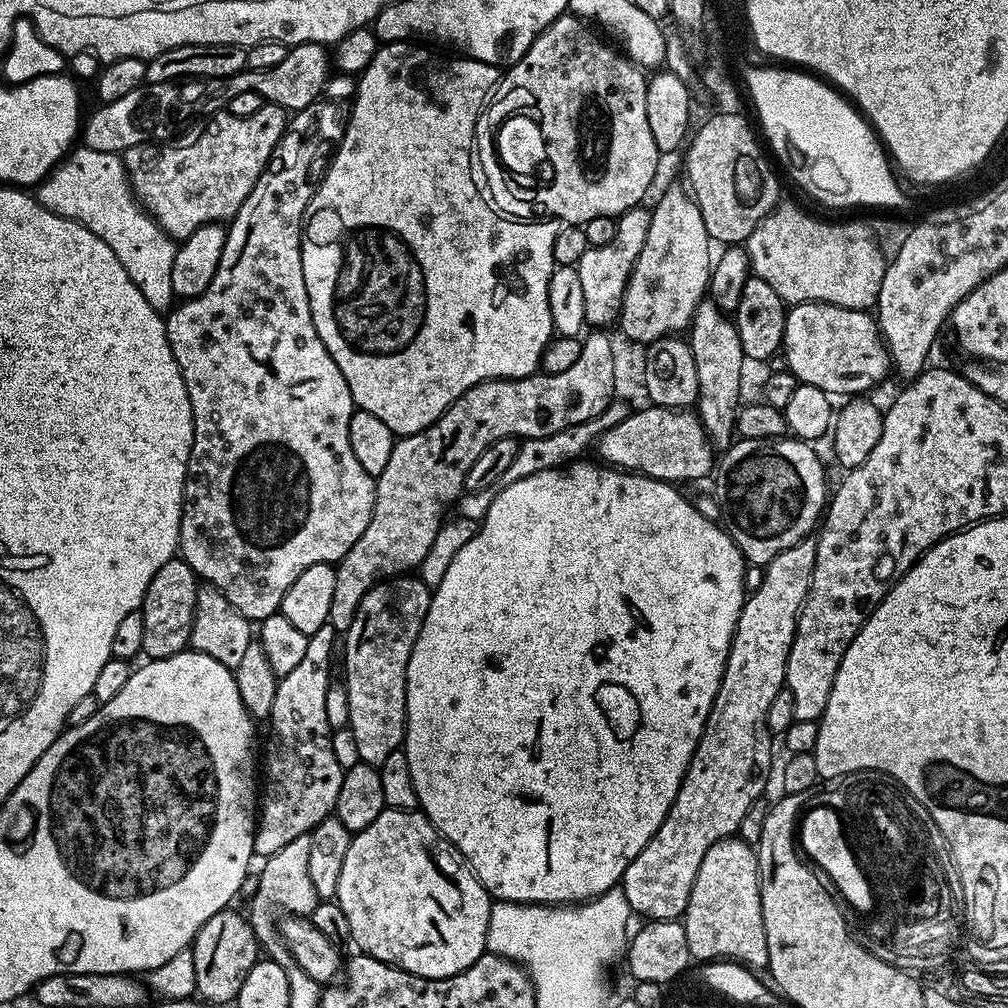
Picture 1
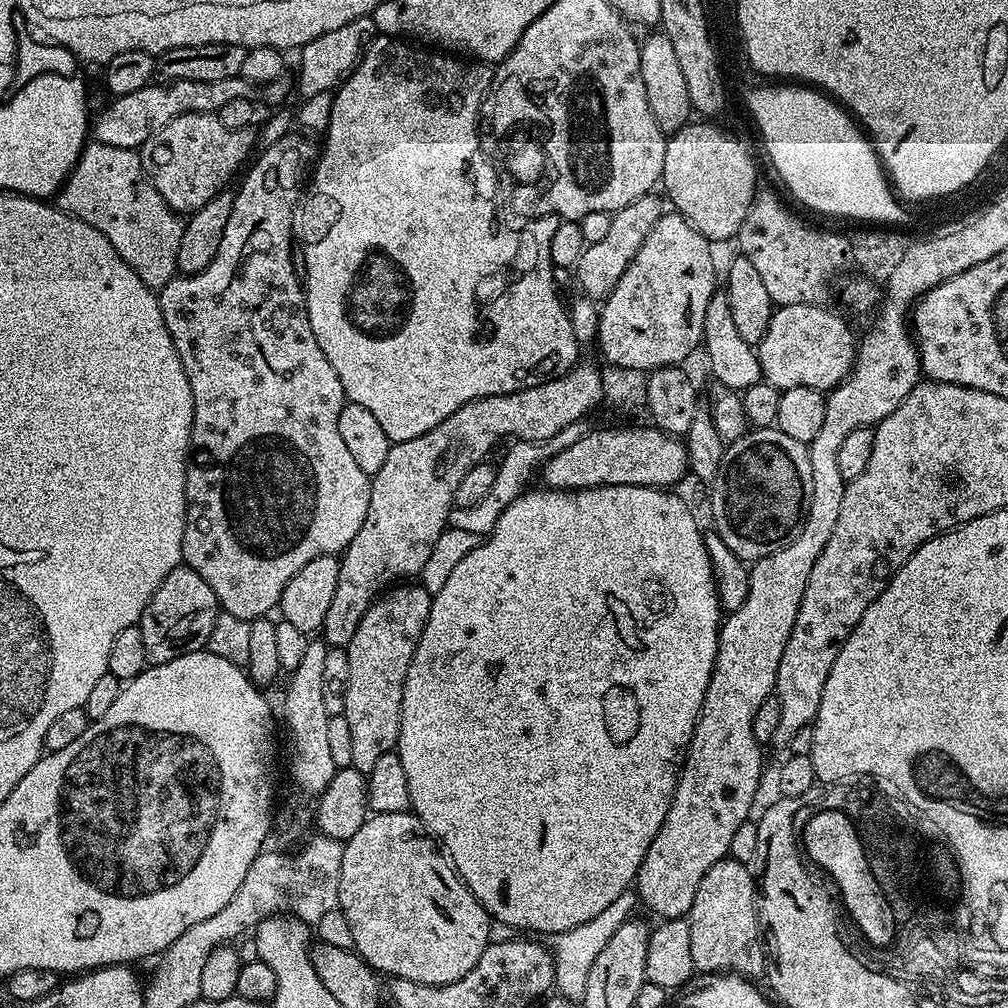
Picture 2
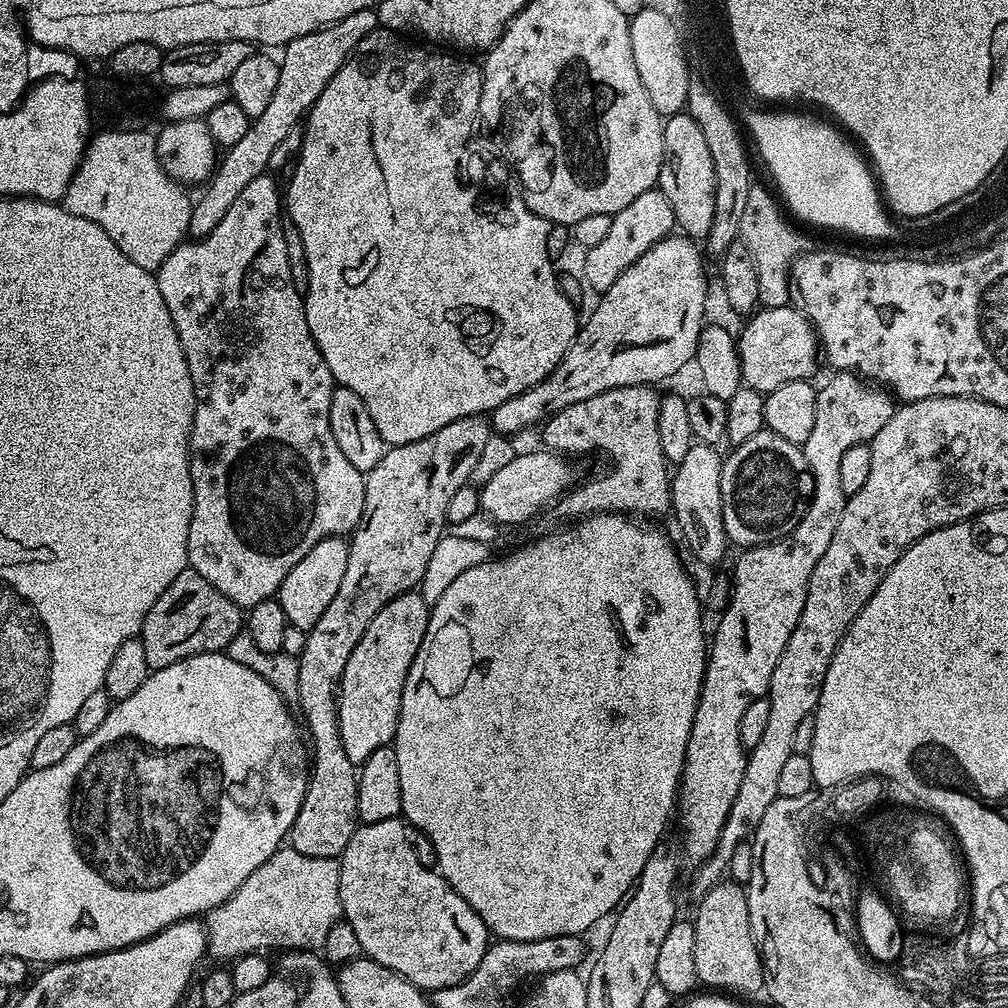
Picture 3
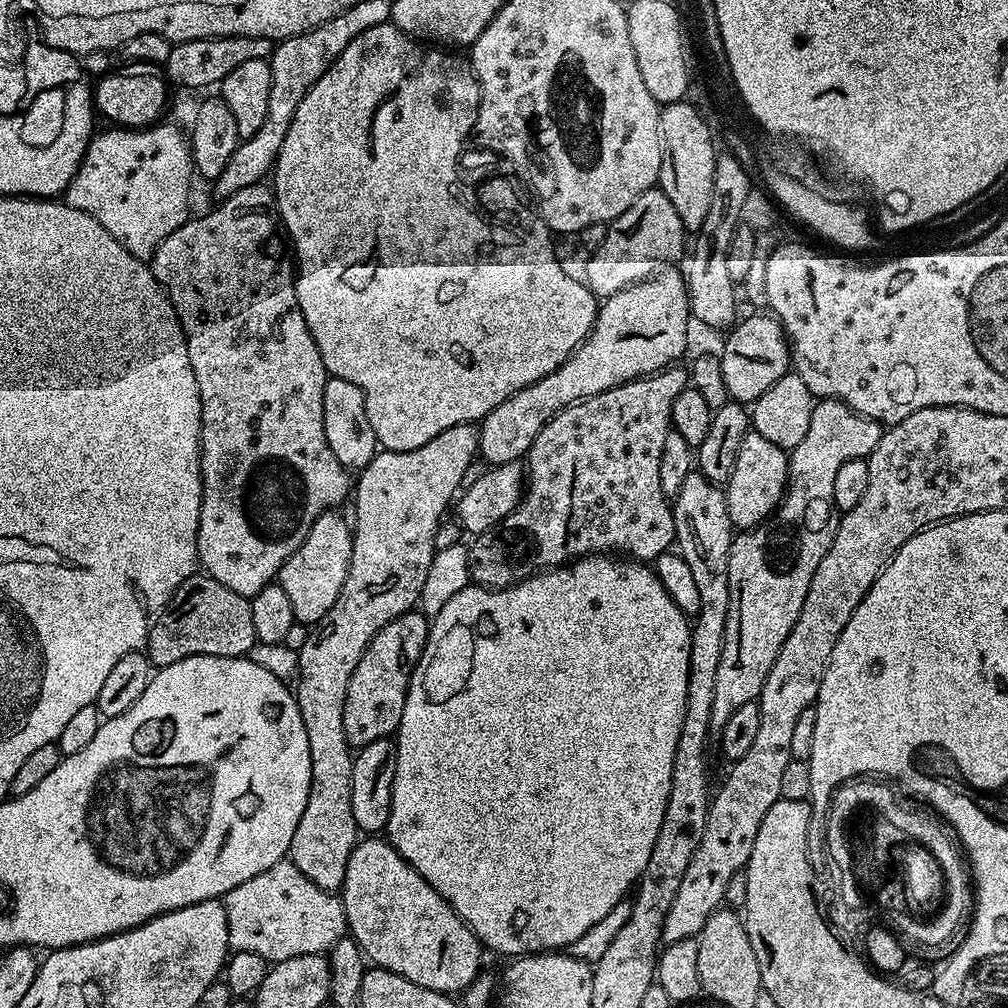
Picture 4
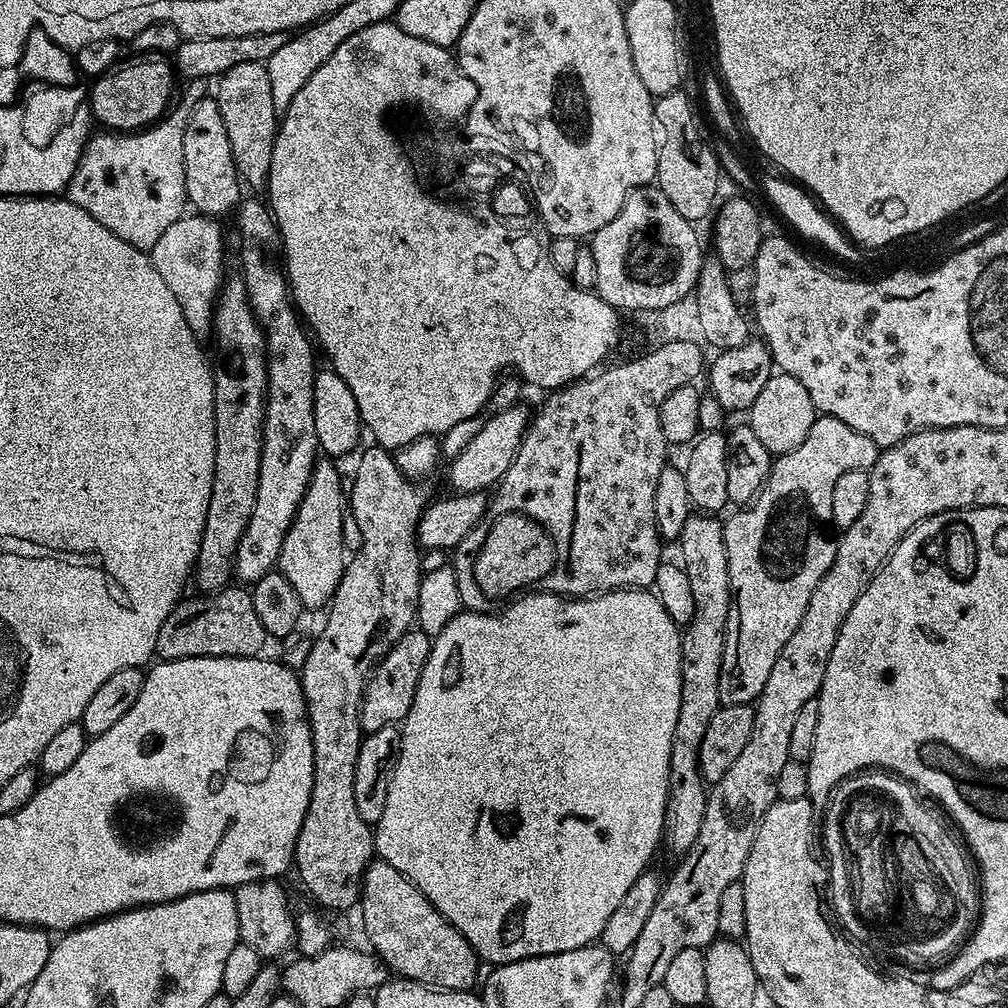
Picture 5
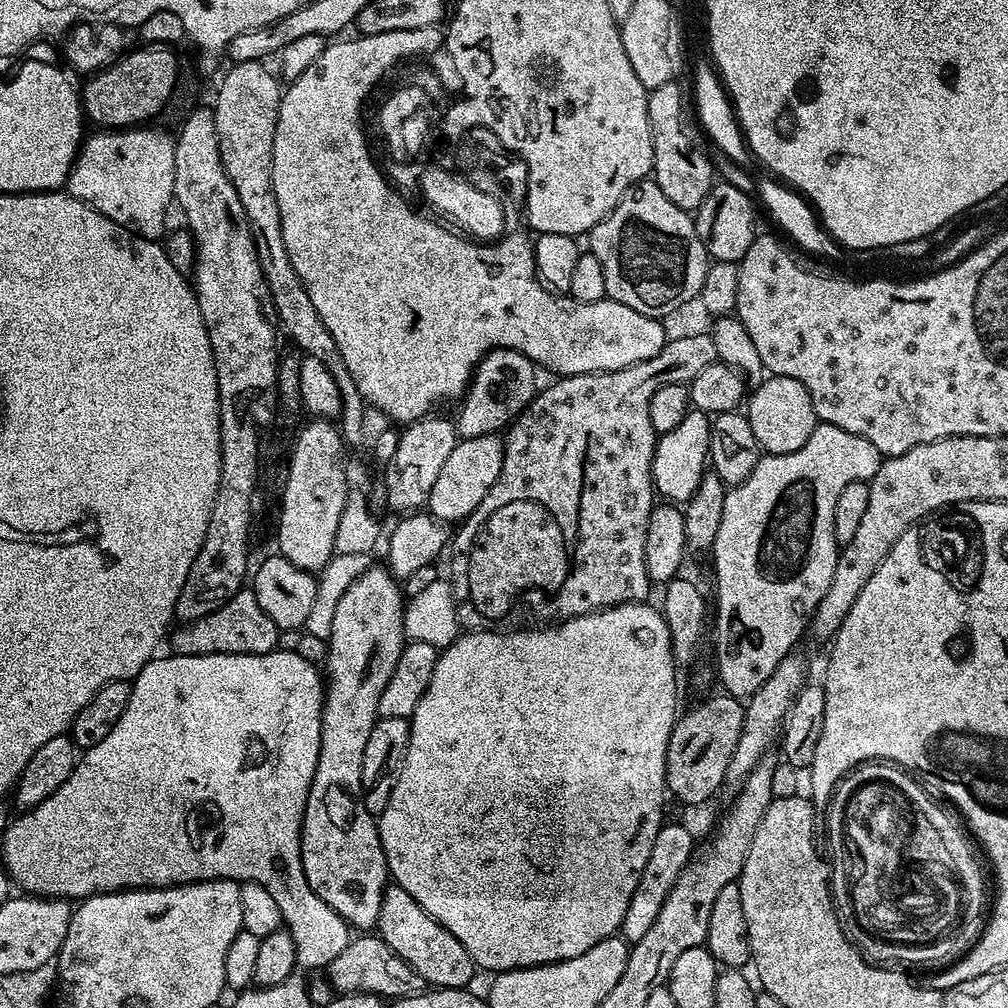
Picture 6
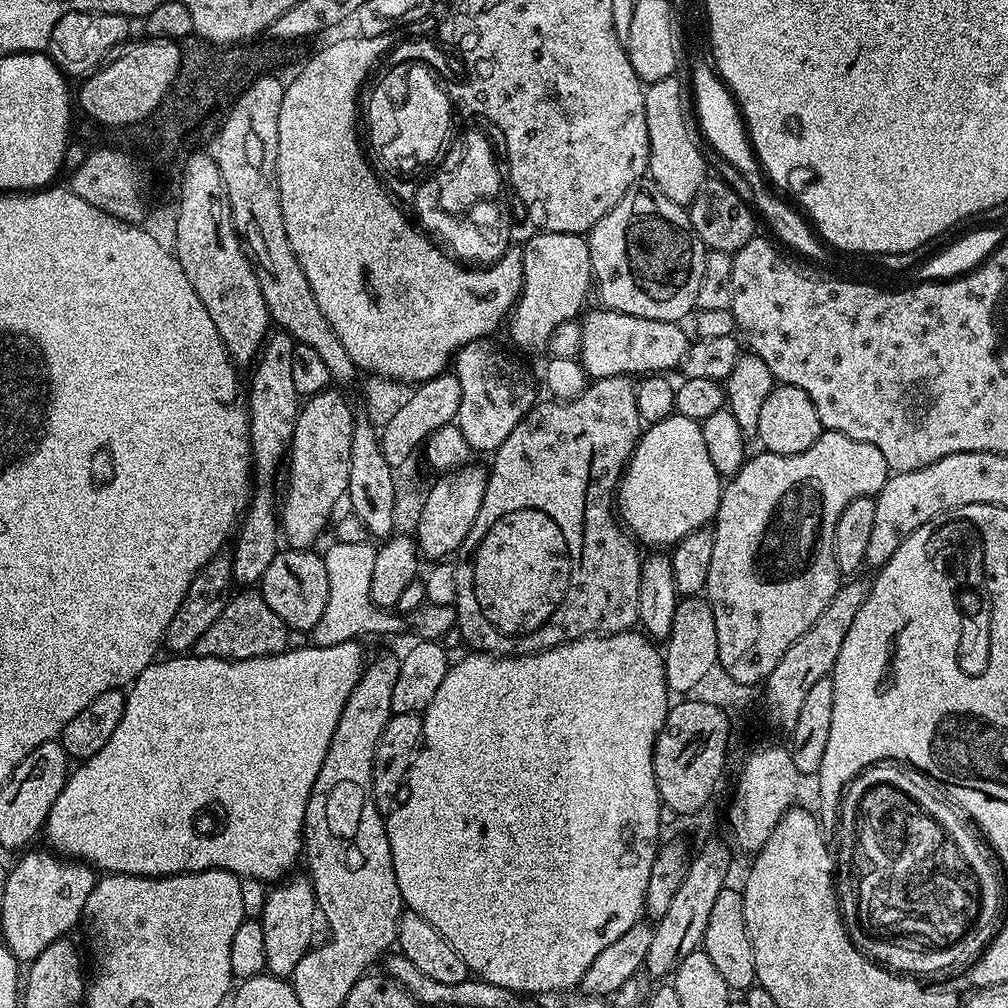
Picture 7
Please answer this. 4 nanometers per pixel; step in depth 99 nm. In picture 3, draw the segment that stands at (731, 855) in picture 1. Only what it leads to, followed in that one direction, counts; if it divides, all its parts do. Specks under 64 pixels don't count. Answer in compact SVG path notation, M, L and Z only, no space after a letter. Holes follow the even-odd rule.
M721 882L699 897L697 904L700 905L694 915L694 966L698 970L699 983L744 998L755 992L763 993L764 961L760 959L760 947L750 926L747 891L741 885Z

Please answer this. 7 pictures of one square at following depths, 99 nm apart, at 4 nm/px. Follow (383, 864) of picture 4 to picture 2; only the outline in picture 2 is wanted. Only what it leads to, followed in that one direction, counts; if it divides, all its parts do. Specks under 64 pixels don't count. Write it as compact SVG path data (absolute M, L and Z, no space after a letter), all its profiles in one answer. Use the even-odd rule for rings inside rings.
M411 811L399 812L398 814L382 814L377 812L369 815L363 826L351 838L346 841L342 854L342 878L340 879L340 902L338 907L346 914L346 922L350 922L350 930L354 933L354 950L364 959L377 973L388 978L401 980L413 980L419 984L449 984L458 982L482 958L490 943L490 917L488 911L474 898L474 894L466 886L466 882L456 873L451 860L434 843L433 837L424 831L420 819Z

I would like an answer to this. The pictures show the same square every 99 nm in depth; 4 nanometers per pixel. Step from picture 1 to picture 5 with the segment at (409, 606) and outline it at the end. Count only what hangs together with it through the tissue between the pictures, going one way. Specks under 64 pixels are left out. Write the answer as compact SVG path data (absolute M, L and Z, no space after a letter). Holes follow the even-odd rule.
M410 630L394 642L394 646L380 659L364 688L364 700L360 703L360 726L365 733L382 730L382 726L399 725L414 702L414 690L418 678L422 678L422 666L432 649L433 637L419 630Z

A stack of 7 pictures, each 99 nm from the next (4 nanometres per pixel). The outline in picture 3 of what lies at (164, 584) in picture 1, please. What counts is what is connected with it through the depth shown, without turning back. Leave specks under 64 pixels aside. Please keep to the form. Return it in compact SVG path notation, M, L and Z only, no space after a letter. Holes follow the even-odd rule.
M186 567L170 586L166 586L166 590L162 590L158 602L150 606L138 638L146 650L149 669L155 670L203 652L224 652L245 624L245 613L238 605L230 602L226 594L214 590L202 574Z

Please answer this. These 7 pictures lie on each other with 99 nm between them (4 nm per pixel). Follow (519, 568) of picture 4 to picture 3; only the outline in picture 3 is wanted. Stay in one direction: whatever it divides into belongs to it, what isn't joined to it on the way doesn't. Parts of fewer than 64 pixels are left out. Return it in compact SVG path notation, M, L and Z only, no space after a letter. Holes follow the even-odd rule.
M646 384L622 386L594 394L594 398L574 402L574 406L566 406L566 410L548 417L542 428L545 449L561 453L569 458L588 456L591 452L601 452L612 463L608 476L596 476L593 480L586 481L585 484L577 483L560 497L558 507L562 515L583 518L595 516L598 512L619 512L631 514L636 518L656 518L652 516L658 515L659 512L667 513L671 509L670 465L662 454L662 442L658 438L658 412L662 396L656 391L655 387Z

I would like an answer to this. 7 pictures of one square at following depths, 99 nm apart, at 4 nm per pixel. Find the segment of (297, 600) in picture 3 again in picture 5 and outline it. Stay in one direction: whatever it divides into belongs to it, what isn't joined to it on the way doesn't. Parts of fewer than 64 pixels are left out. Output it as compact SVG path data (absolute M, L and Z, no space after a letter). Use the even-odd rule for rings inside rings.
M324 458L312 469L312 477L308 483L306 494L298 506L292 519L290 530L282 542L282 550L278 561L278 570L294 586L294 594L298 594L301 605L305 609L320 608L331 604L332 596L338 590L340 579L344 573L346 552L344 556L344 520L346 524L346 492L340 489L342 477L331 459Z

